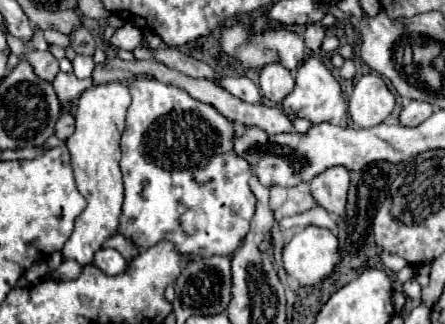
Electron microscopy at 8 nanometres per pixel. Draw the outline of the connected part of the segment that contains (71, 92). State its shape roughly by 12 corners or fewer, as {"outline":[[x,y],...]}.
{"outline":[[64,72],[54,78],[60,102],[78,98],[94,82]]}

